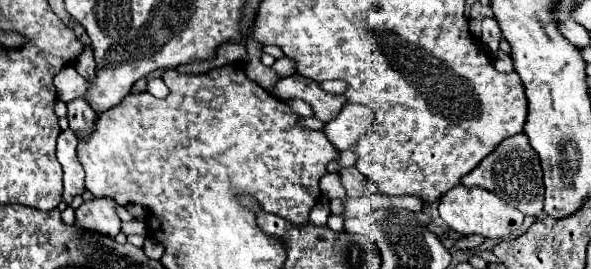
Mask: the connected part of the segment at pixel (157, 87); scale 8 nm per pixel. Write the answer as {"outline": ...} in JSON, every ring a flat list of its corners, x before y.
{"outline":[[153,78,153,80,149,80,149,84,147,84,147,92,153,94,155,98,165,98,165,96,169,94,169,88,165,86,165,82,163,82,161,78]]}

